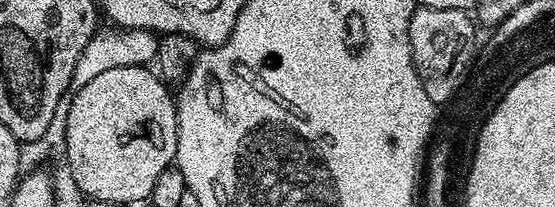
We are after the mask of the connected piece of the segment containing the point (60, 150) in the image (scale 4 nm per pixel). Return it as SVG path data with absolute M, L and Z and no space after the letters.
M114 28L109 29L99 29L86 44L86 49L82 50L82 54L78 56L70 84L58 100L57 109L54 110L54 118L51 120L50 126L46 128L46 133L42 134L41 138L25 141L21 145L19 152L21 167L34 168L41 165L38 163L46 162L52 157L59 159L65 157L66 120L70 114L70 103L73 102L74 94L78 90L82 90L87 82L98 78L98 74L102 74L103 71L118 69L120 66L138 65L143 67L151 65L155 61L159 44L159 37L155 33L140 29L123 29L122 31Z

